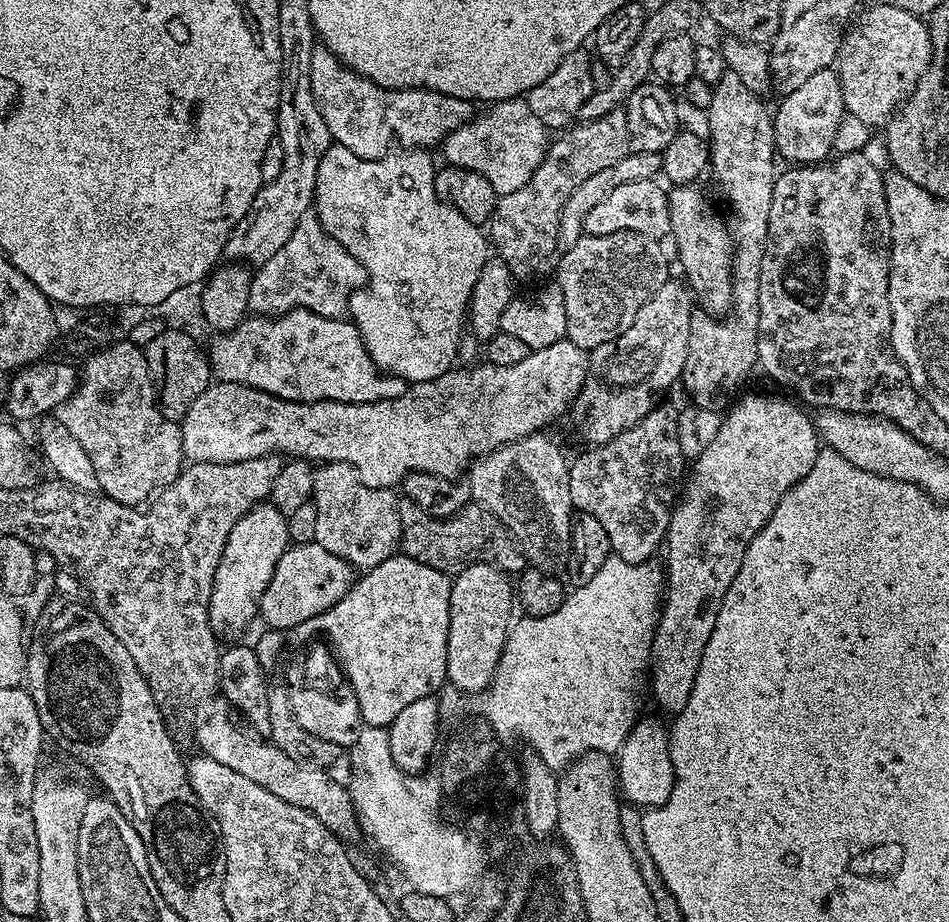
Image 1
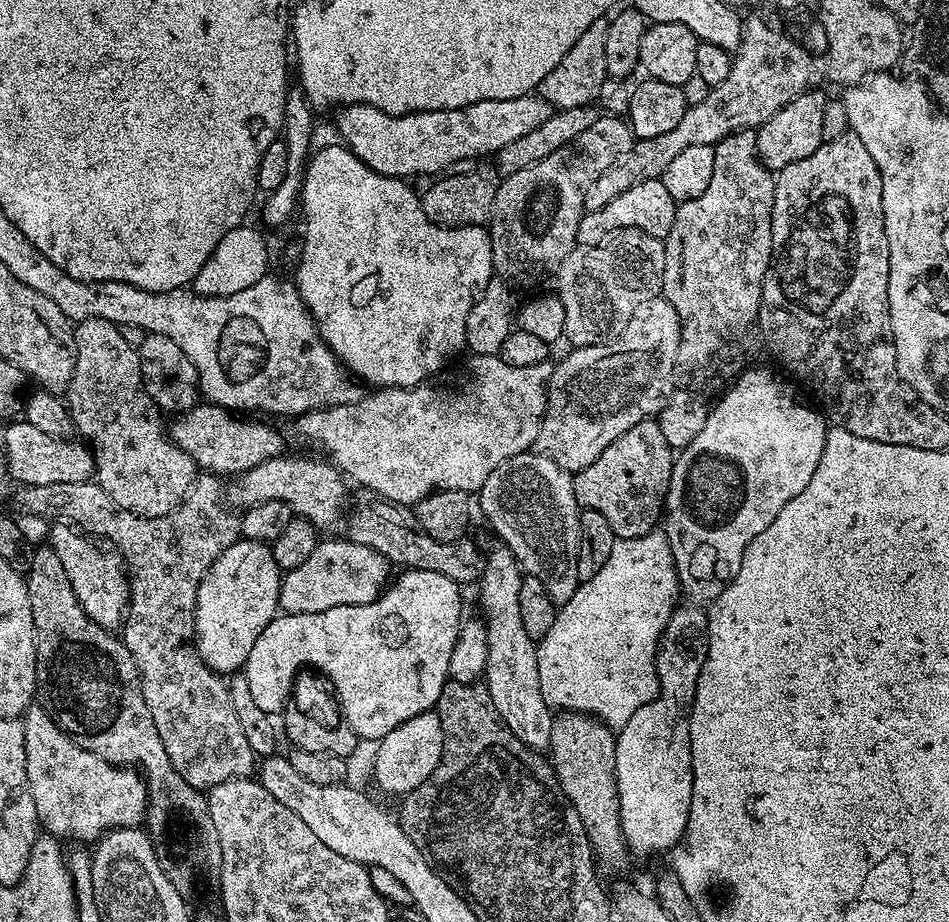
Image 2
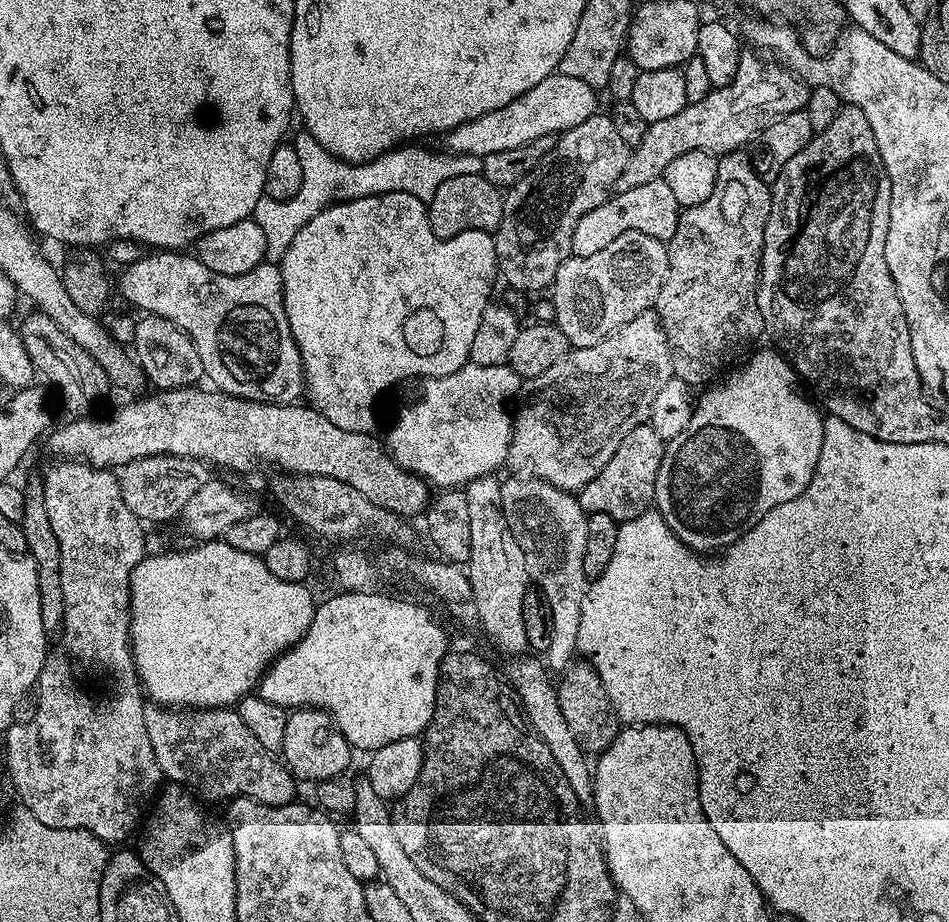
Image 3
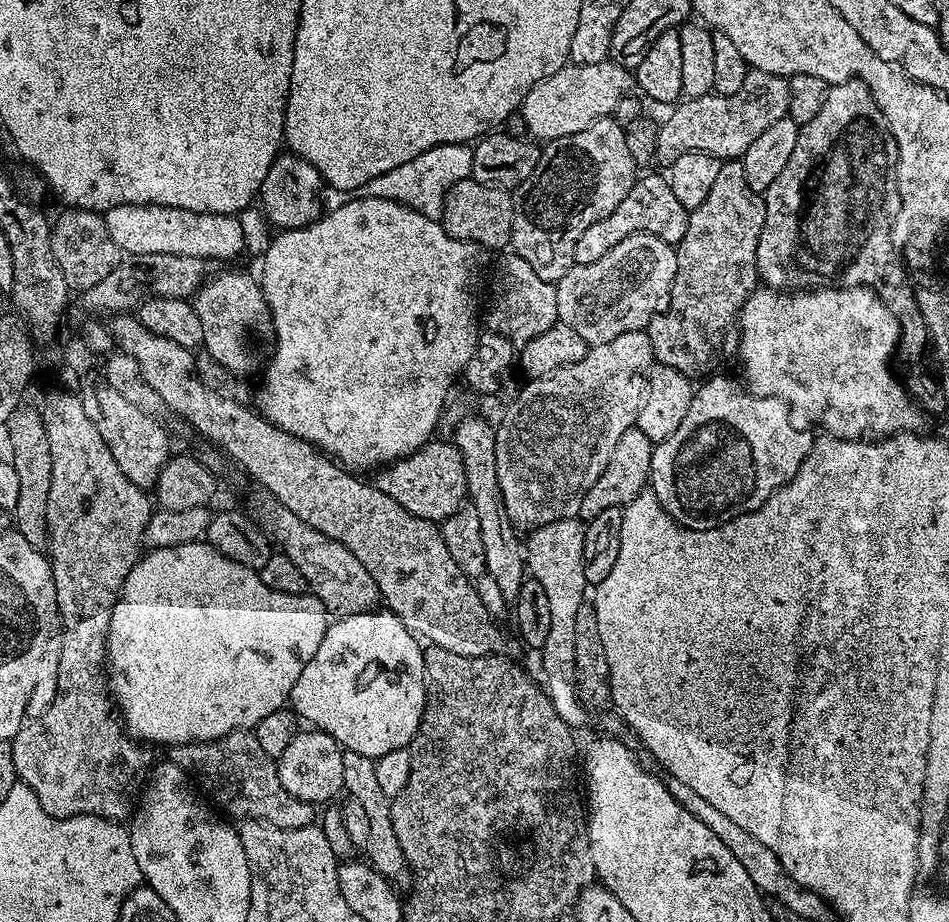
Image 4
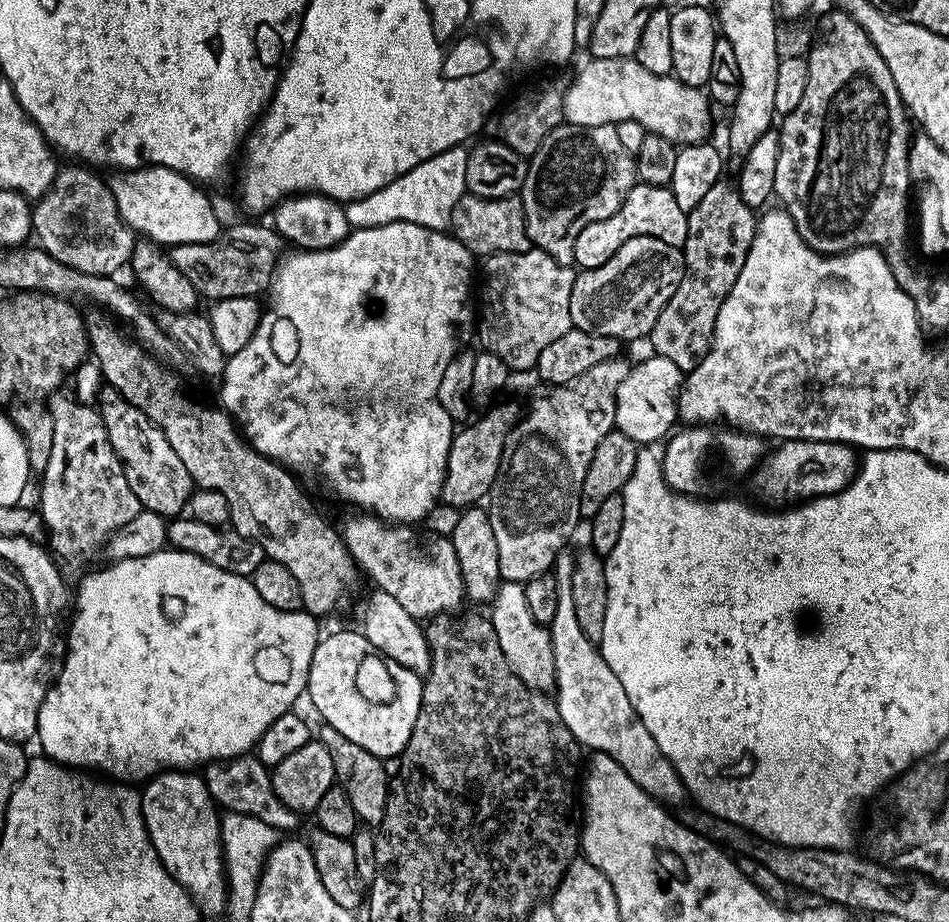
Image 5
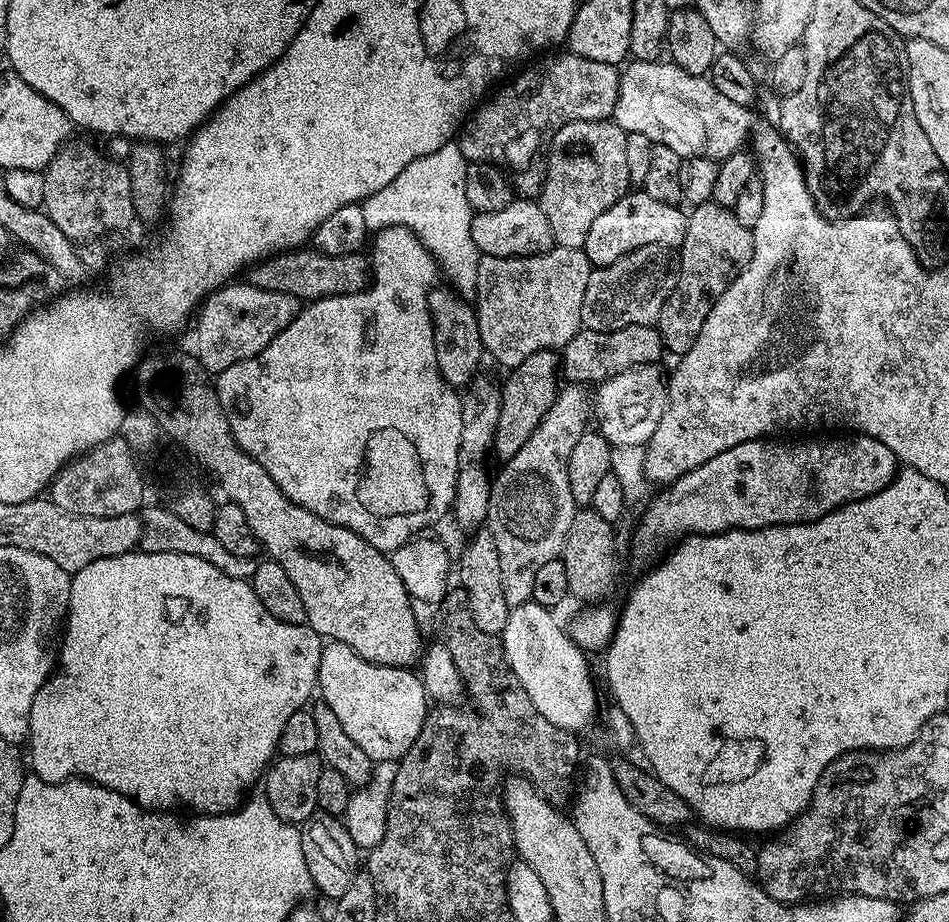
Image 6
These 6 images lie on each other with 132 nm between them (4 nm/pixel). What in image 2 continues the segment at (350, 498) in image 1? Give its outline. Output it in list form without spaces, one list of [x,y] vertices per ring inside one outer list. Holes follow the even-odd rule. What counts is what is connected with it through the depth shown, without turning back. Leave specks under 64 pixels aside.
[[[291,454],[275,456],[254,466],[250,471],[241,473],[238,478],[240,482],[227,487],[227,501],[236,510],[247,510],[262,502],[286,502],[295,515],[309,520],[317,530],[332,528],[343,516],[345,519],[346,509],[349,507],[349,485],[344,473],[335,464],[324,460],[307,460],[304,456]]]

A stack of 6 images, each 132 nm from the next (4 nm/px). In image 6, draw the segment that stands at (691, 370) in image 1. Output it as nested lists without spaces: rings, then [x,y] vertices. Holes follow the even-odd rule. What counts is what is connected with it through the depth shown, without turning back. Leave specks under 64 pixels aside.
[[[709,202],[697,204],[691,211],[687,213],[686,238],[678,250],[676,285],[655,322],[665,349],[675,354],[683,354],[694,346],[702,322],[706,322],[706,314],[714,310],[714,302],[718,302],[738,274],[746,270],[754,254],[752,229],[742,226],[731,208]]]

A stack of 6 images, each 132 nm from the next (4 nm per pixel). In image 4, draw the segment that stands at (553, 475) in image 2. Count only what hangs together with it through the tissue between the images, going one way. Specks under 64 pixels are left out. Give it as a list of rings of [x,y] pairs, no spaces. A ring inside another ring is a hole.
[[[579,519],[555,520],[533,528],[526,536],[526,568],[531,579],[542,582],[550,606],[550,631],[546,642],[539,649],[540,664],[544,667],[542,687],[548,693],[558,718],[569,726],[577,726],[584,720],[586,705],[576,693],[576,671],[574,670],[574,625],[578,610],[586,603],[584,591],[589,587],[582,570],[582,542],[584,524]],[[528,536],[528,540],[527,540]]]

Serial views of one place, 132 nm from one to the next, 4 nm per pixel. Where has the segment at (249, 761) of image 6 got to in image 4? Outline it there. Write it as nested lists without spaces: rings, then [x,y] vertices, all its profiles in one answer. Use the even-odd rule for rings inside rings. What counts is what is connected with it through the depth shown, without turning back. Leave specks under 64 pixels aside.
[[[207,542],[183,544],[173,548],[153,548],[147,554],[141,555],[130,570],[120,591],[120,601],[114,606],[107,642],[107,684],[123,719],[124,727],[136,740],[147,742],[152,746],[215,742],[231,732],[255,729],[256,724],[262,722],[262,718],[266,718],[266,714],[274,714],[274,710],[289,703],[294,682],[298,682],[298,674],[302,674],[306,662],[314,658],[318,646],[322,646],[322,638],[326,638],[329,623],[330,613],[326,610],[326,606],[322,606],[317,596],[311,594],[291,596],[270,590],[270,586],[262,582],[257,569],[248,568],[244,564],[226,558]]]

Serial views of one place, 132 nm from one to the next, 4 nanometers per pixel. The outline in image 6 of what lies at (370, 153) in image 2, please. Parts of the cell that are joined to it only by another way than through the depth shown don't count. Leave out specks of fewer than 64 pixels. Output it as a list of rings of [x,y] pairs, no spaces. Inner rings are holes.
[[[632,60],[621,71],[616,125],[627,133],[646,134],[653,144],[670,146],[681,158],[705,156],[719,162],[741,151],[744,131],[752,124],[749,109],[718,94],[707,75],[695,76],[673,62],[664,63]]]

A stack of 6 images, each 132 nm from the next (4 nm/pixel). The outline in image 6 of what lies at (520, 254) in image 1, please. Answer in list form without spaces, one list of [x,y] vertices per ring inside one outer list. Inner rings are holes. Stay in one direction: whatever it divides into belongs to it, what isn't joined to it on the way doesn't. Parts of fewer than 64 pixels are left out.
[[[611,119],[606,120],[575,120],[569,124],[563,124],[562,127],[553,132],[550,137],[550,143],[546,148],[546,156],[548,152],[548,165],[544,168],[544,185],[540,188],[540,196],[538,195],[538,203],[542,214],[546,214],[546,222],[552,231],[552,239],[557,245],[570,248],[583,249],[586,242],[586,233],[590,231],[591,224],[603,214],[604,211],[610,210],[610,206],[614,206],[614,202],[618,202],[624,197],[624,193],[629,191],[628,171],[626,170],[626,138],[628,133],[622,131]]]

